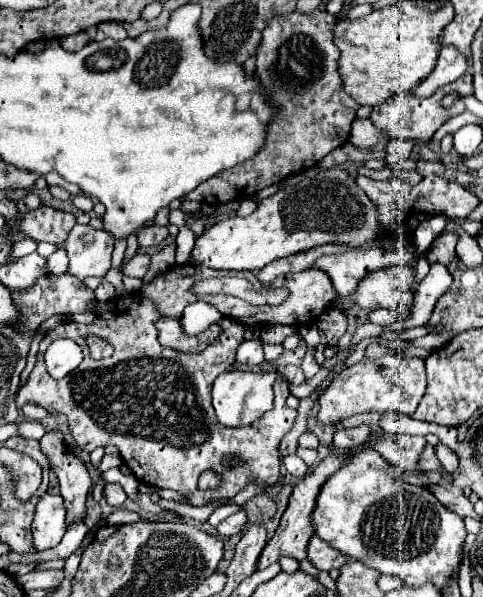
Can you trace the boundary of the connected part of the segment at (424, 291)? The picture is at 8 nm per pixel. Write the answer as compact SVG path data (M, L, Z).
M432 262L430 264L430 272L428 276L418 284L416 296L414 296L414 308L408 320L398 320L390 326L386 326L386 330L390 332L400 332L402 328L416 328L416 326L424 326L430 320L430 314L438 302L438 298L452 286L452 274L450 270L446 270L444 264L440 262Z

